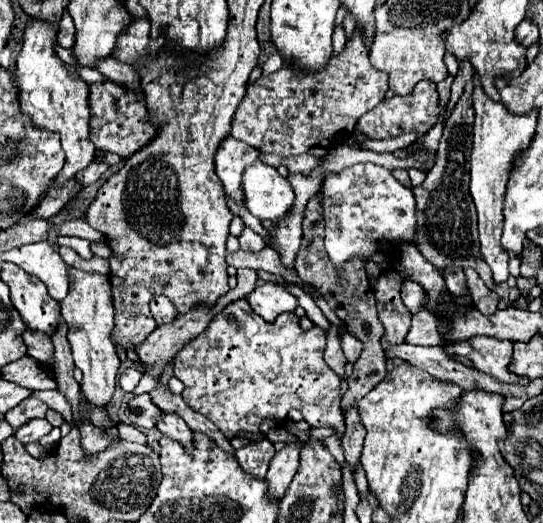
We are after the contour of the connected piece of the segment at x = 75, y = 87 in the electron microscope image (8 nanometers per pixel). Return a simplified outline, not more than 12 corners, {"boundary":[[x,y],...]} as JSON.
{"boundary":[[30,20],[16,58],[20,110],[58,132],[62,188],[94,162],[88,84],[54,52],[58,28]]}

